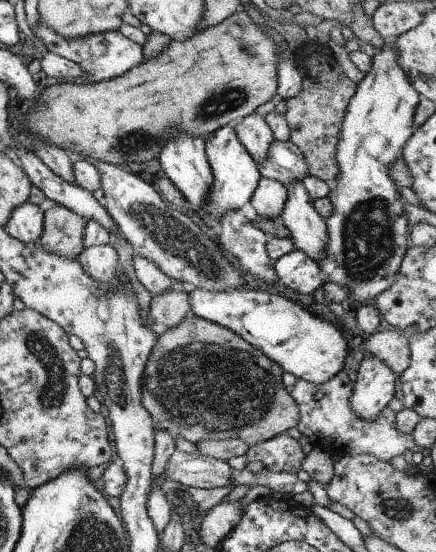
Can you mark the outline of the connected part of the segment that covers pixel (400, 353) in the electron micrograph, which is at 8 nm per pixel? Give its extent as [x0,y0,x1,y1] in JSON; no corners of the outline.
[364,330,410,375]

